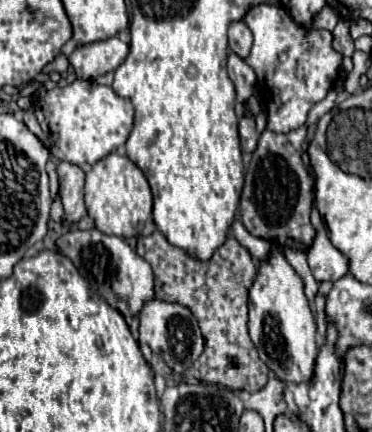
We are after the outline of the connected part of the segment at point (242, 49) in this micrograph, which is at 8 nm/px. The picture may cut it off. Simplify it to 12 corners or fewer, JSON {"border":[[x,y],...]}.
{"border":[[244,19],[230,23],[230,49],[242,59],[250,53],[252,33]]}

